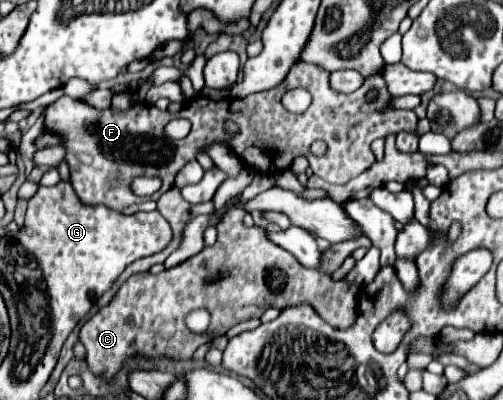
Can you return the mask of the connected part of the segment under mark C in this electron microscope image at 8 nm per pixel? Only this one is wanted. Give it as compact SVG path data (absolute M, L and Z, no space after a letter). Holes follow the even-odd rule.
M233 207L225 213L223 221L217 225L217 241L211 247L205 247L199 255L193 259L165 269L157 275L137 273L129 277L115 297L105 305L99 307L95 317L91 317L81 327L81 343L87 349L87 363L93 373L101 375L105 381L109 381L123 365L125 357L131 357L135 353L143 353L145 357L175 357L175 359L191 359L199 345L213 341L219 335L225 335L225 331L241 321L261 317L265 309L277 307L285 309L289 305L297 303L309 303L331 327L335 329L349 329L357 317L357 287L347 287L343 281L333 281L327 275L319 275L319 271L311 271L309 267L303 267L289 251L277 247L265 237L265 231L261 227L245 227L243 218L245 211L241 207ZM195 309L207 309L211 313L211 323L203 335L193 335L193 331L187 329L185 317L187 313Z

